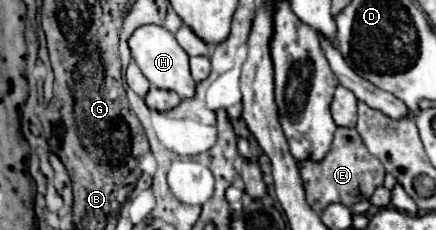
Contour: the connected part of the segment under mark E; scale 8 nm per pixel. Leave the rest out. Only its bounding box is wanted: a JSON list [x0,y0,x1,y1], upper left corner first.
[300,127,386,213]

